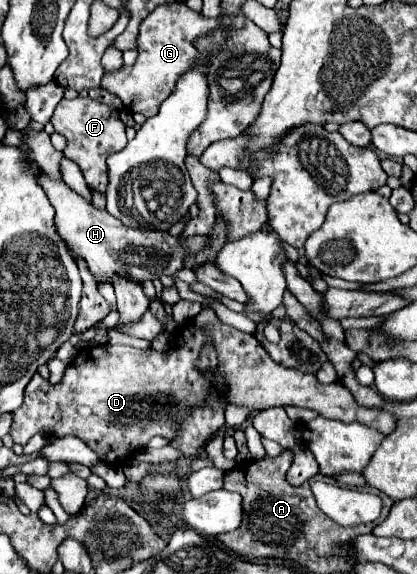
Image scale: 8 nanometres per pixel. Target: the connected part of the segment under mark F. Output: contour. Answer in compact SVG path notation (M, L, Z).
M63 98L53 116L51 116L53 128L67 138L67 146L63 150L65 158L79 164L83 178L91 190L97 190L101 194L107 192L109 184L109 172L107 172L107 158L119 150L125 148L127 136L125 136L125 124L119 118L119 112L111 106L105 106L101 102L89 100L89 98L75 98L67 100Z

